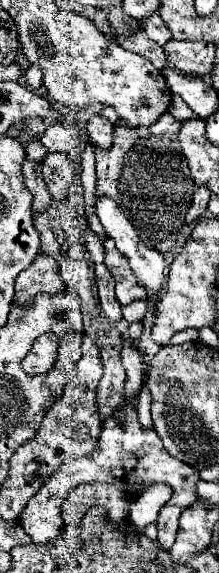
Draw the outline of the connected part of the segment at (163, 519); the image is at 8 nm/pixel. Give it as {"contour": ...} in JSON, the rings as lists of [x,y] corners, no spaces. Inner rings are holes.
{"contour":[[[126,405],[122,411],[124,421],[118,421],[116,417],[110,417],[110,421],[104,421],[104,429],[100,435],[100,441],[94,449],[92,455],[88,457],[80,457],[74,461],[64,463],[44,485],[42,489],[28,501],[26,509],[22,511],[20,523],[24,527],[24,531],[32,537],[34,543],[42,543],[46,545],[46,541],[54,541],[62,529],[64,529],[64,521],[60,515],[60,505],[66,497],[66,493],[82,483],[110,483],[116,489],[122,489],[130,499],[136,499],[140,493],[144,493],[152,483],[166,483],[172,487],[172,497],[170,501],[160,509],[158,515],[158,543],[164,549],[170,549],[174,545],[176,539],[176,531],[178,531],[178,519],[182,515],[184,509],[188,509],[190,505],[194,505],[196,497],[196,483],[200,479],[198,471],[186,463],[174,463],[176,459],[170,457],[170,453],[166,453],[160,435],[156,433],[156,429],[144,429],[138,421],[138,411],[136,405]]]}

